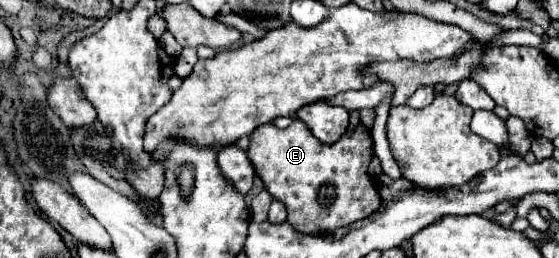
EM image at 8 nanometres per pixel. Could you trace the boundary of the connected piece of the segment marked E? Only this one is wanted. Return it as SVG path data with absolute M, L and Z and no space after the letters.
M297 118L285 130L275 124L265 124L253 132L247 154L269 194L287 206L287 222L297 226L299 232L333 232L371 216L381 206L379 188L367 172L375 156L373 136L363 122L355 130L347 130L333 144L317 142Z

